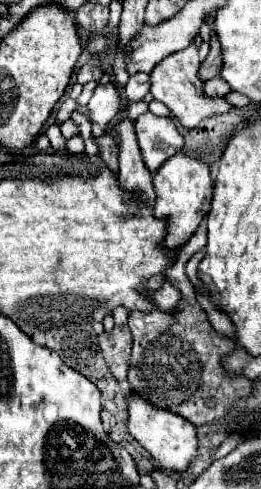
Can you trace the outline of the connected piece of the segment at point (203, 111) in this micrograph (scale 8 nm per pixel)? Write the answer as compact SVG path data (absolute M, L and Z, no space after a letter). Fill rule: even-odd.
M192 43L188 49L182 49L170 57L166 57L164 61L160 61L154 71L150 73L152 77L152 87L150 93L154 95L154 99L162 101L172 117L176 117L180 121L180 125L184 129L198 129L198 125L212 117L212 115L222 115L228 113L232 109L232 105L226 101L226 97L208 97L204 93L204 81L198 77L198 47Z

